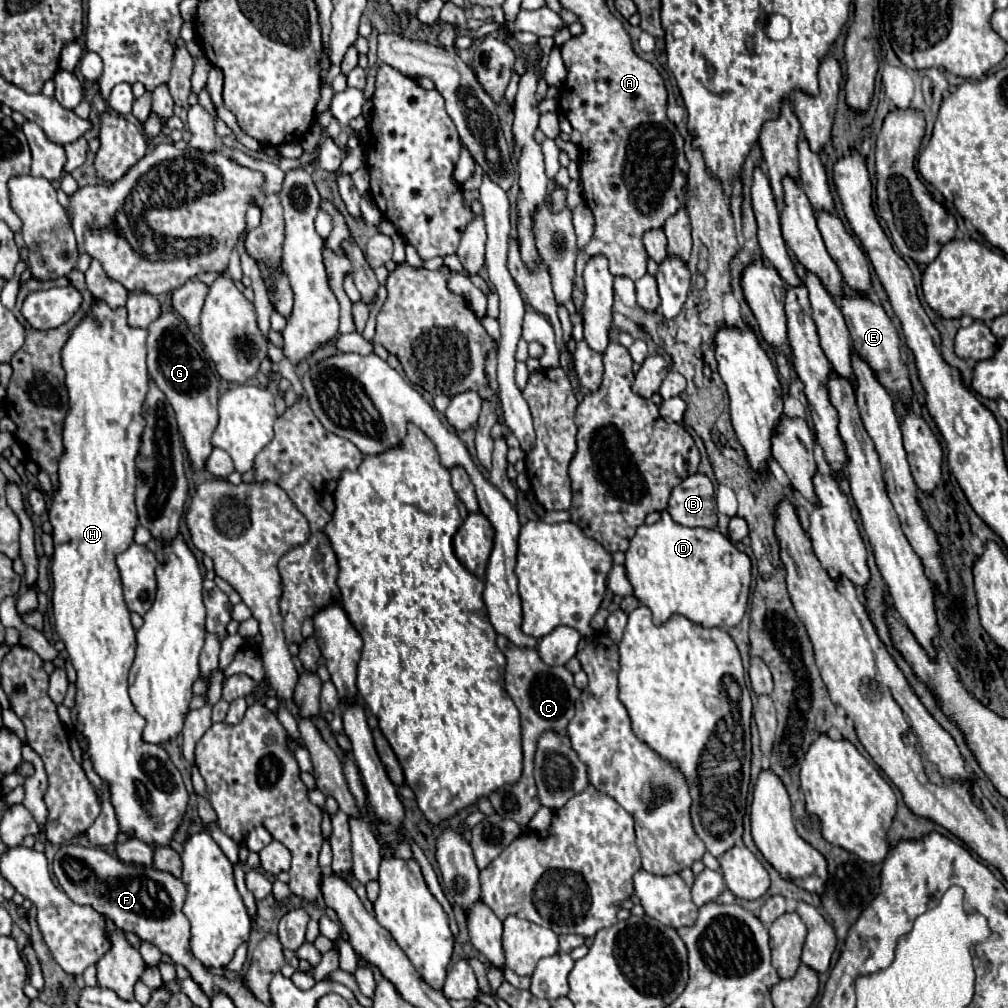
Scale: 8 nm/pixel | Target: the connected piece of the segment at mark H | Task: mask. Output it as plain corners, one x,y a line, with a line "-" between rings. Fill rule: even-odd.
96,302
92,312
68,338
62,350
62,366
66,370
70,412
64,420
64,456
58,466
60,488
54,492
48,516
54,528
54,556
50,567
54,580
54,626
66,644
68,658
78,674
72,724
86,738
86,754
90,756
94,772
110,788
110,804
116,810
120,832
128,832
132,838
138,838
148,846
162,848
170,846
172,836
182,824
188,806
188,792
168,752
158,744
142,740
142,728
146,722
134,710
128,696
128,670
134,662
136,638
130,624
130,612
122,598
120,572
116,566
116,554
130,548
138,524
134,504
134,458
140,450
140,436
144,430
142,402
148,392
146,336
146,330
128,326
124,308
112,310
104,302

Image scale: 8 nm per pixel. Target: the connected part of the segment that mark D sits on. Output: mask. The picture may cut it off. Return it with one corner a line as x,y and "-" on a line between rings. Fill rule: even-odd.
664,510
660,520
652,526
642,524
636,530
636,536
630,540
630,548
626,550
626,576
634,586
634,596
640,604
648,606
654,616
654,624
666,622
672,614
682,614
688,620
702,624
706,628
732,628
738,626
746,614
748,596
750,596
750,580
752,580
752,564
750,558
740,552
724,534
708,528
688,528
672,520
672,516

